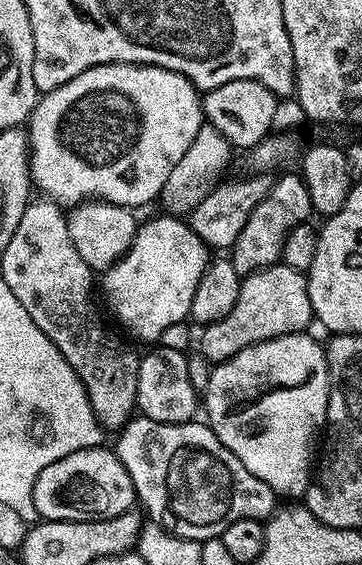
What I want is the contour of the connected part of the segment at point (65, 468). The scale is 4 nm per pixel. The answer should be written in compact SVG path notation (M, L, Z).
M97 445L88 450L78 450L57 460L57 464L49 464L49 468L40 472L33 488L35 513L40 519L49 522L96 522L121 516L121 512L136 505L133 480L129 480L125 464L121 464L114 449L103 449L102 445Z

